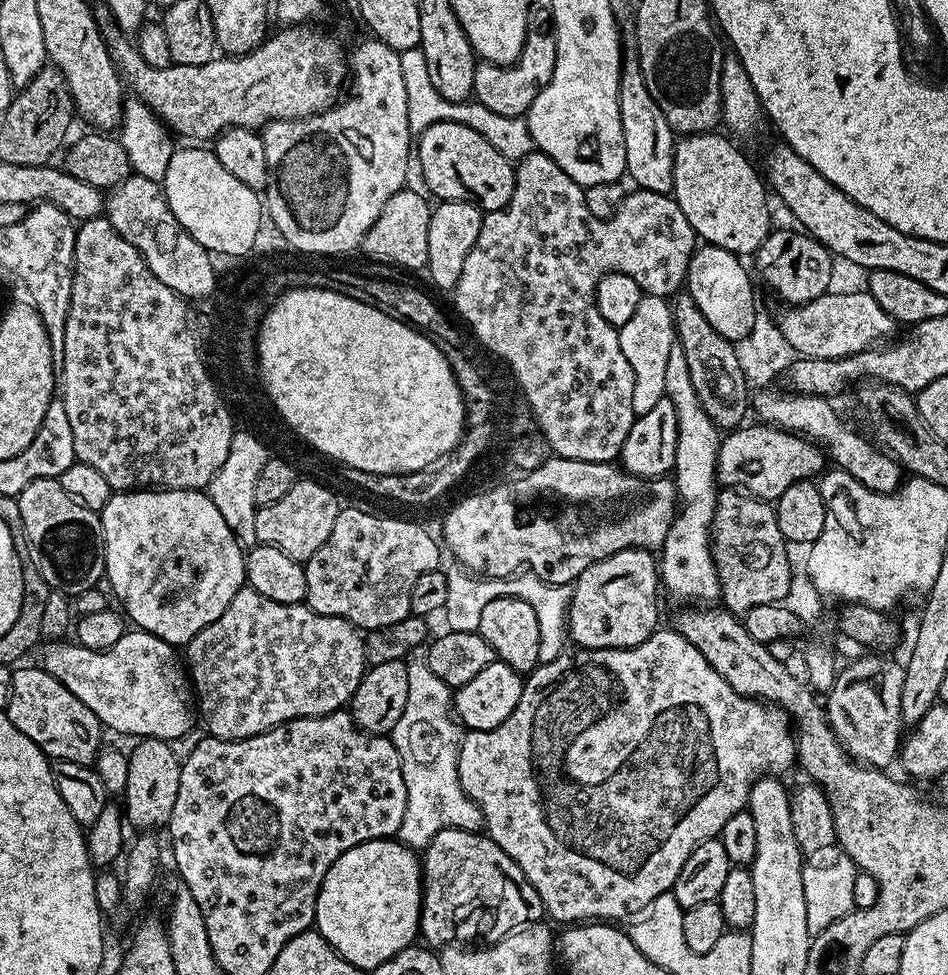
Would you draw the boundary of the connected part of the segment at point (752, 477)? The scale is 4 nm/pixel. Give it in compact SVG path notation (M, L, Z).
M752 422L749 428L740 426L729 431L721 439L720 449L716 455L716 479L725 489L739 490L757 500L775 502L778 497L794 482L812 480L819 477L826 468L826 456L819 444L813 444L806 436L797 436L794 432L785 432L783 428L773 428L759 422Z

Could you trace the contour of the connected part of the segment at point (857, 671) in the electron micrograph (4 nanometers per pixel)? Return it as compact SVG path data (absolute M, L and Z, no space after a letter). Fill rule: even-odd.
M864 654L857 660L849 662L845 668L841 667L836 673L835 680L831 681L826 695L826 711L828 722L831 724L838 742L843 746L848 755L858 764L869 768L887 769L888 763L897 759L902 743L902 721L900 719L900 703L902 702L902 678L904 669L899 663L895 664L892 660L880 654Z

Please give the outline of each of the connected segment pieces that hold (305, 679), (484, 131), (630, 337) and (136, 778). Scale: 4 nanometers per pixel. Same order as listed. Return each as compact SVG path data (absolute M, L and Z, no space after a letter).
M247 586L240 588L238 594L234 594L234 602L230 602L230 606L226 606L226 610L222 610L222 618L218 618L214 622L207 624L186 645L186 652L188 652L188 660L186 656L186 671L194 689L194 700L198 705L199 719L200 716L204 719L204 724L208 727L206 729L207 735L217 736L219 740L250 738L251 736L257 736L266 730L270 730L275 724L285 724L298 718L325 716L331 712L341 711L351 701L352 695L358 690L358 686L362 682L366 671L366 665L368 664L368 659L364 653L364 636L358 631L356 625L337 616L318 614L312 611L307 603L283 604L282 602L274 602L270 598L258 594L258 590Z
M411 48L400 53L400 61L402 62L402 78L406 78L406 102L408 103L408 121L412 127L413 133L419 134L425 128L429 128L434 122L462 122L466 126L470 126L470 130L478 130L478 134L482 134L482 138L486 138L486 142L490 142L490 146L494 146L494 150L498 150L498 154L502 154L502 158L518 162L522 158L526 158L534 151L532 142L532 134L527 119L524 116L507 116L506 114L494 114L494 110L486 110L486 106L475 102L465 102L455 104L446 98L442 98L442 94L438 94L438 90L434 90L434 82L430 82L430 73L426 70L426 58L420 53L419 48Z
M644 295L642 302L638 302L638 310L626 326L618 330L620 344L618 350L626 354L626 362L630 362L630 370L634 370L634 410L637 416L646 414L659 400L665 399L664 387L666 386L666 362L670 358L670 346L674 343L673 305L665 297Z
M137 739L127 753L126 790L122 793L122 812L136 830L160 830L165 827L178 798L181 757L167 740Z

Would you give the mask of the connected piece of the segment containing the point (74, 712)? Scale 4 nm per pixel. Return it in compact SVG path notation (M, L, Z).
M41 666L35 668L17 667L12 673L10 698L7 713L10 722L30 738L49 761L69 760L89 766L95 765L96 755L102 747L100 732L102 725L90 707L78 700L58 680Z

